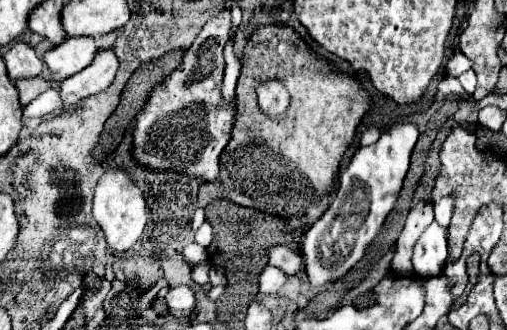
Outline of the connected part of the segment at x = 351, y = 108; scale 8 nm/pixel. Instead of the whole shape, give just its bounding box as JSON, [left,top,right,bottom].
[197,23,371,231]

